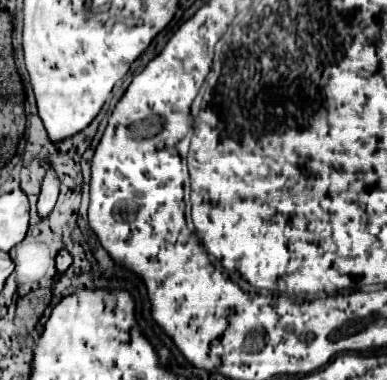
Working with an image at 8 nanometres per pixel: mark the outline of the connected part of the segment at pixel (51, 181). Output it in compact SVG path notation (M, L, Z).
M53 168L45 170L45 178L41 182L41 194L39 194L39 202L37 202L37 210L41 216L47 216L59 196L59 176Z

